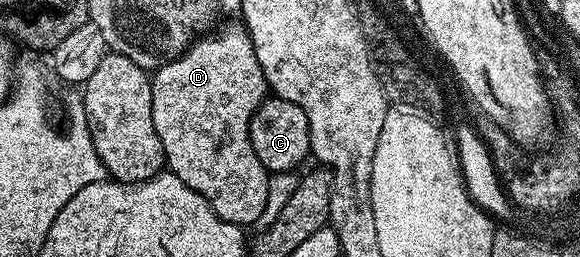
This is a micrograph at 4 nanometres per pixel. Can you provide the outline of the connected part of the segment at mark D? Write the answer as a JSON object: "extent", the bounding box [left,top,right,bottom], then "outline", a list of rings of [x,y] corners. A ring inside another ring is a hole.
{"extent":[151,25,269,228],"outline":[[[242,25],[227,26],[224,30],[219,28],[200,37],[178,58],[162,63],[151,78],[153,128],[157,128],[157,136],[161,136],[166,169],[200,194],[221,220],[240,228],[247,228],[250,222],[258,223],[262,219],[265,200],[269,196],[269,172],[261,160],[257,160],[249,136],[251,118],[268,94],[269,87],[261,72],[251,35]]]}

